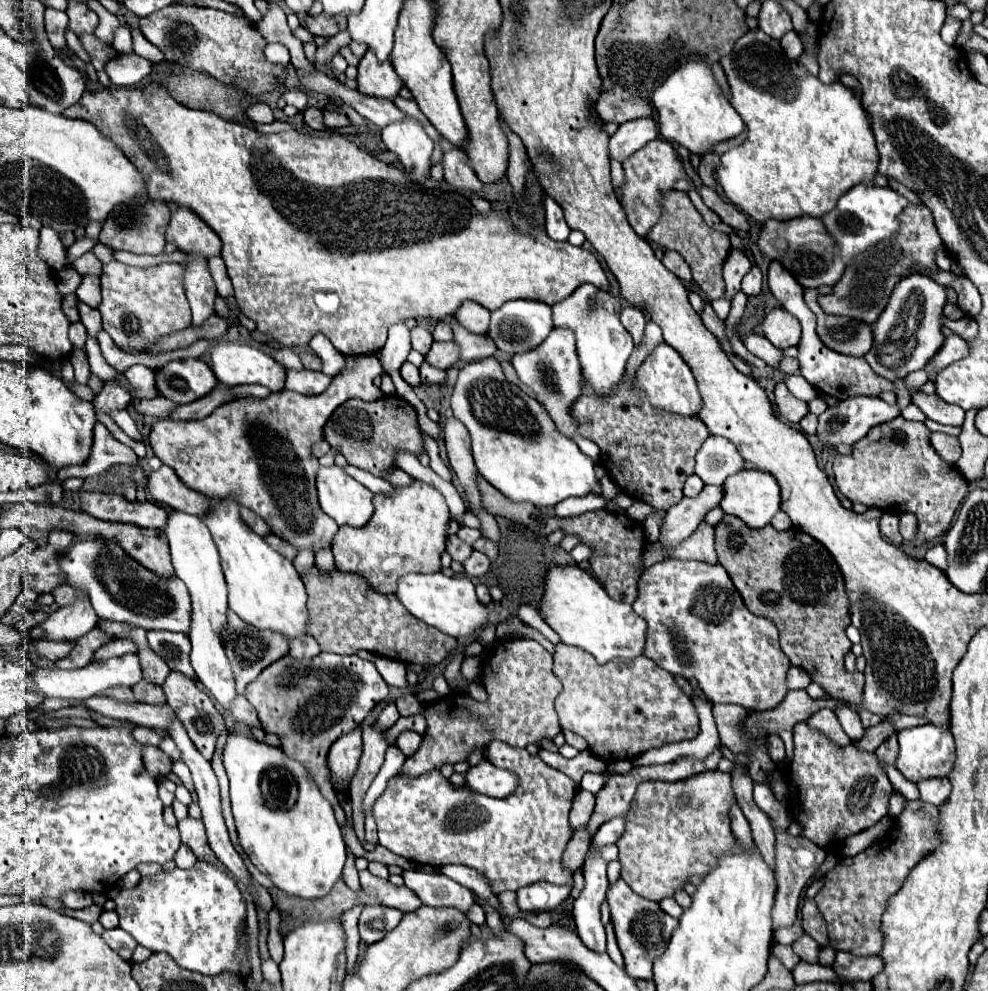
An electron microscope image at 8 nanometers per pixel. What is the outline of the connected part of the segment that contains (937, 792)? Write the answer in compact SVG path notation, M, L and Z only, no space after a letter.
M925 779L917 787L921 791L921 801L931 803L935 807L941 807L947 801L947 795L951 793L949 779Z

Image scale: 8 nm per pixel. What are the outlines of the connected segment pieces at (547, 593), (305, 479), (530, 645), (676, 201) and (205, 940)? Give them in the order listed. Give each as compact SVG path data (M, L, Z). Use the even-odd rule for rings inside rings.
M553 565L547 571L539 613L565 645L585 649L601 665L615 657L631 661L643 653L647 623L635 615L631 605L611 599L601 583L577 565Z
M321 333L309 341L309 347L321 357L323 373L335 375L323 395L307 397L281 391L265 399L233 399L201 421L159 419L151 429L149 441L153 453L165 465L171 465L187 487L215 499L235 497L239 505L263 517L271 533L299 551L311 549L317 553L331 545L339 525L319 507L315 487L319 463L311 455L311 445L323 439L323 425L343 401L353 397L375 401L383 397L383 391L373 385L373 379L383 369L375 355L361 355L355 359L353 369L341 373L345 357Z
M505 639L499 641L491 657L483 665L483 687L489 695L487 703L473 701L469 695L451 693L433 705L421 705L413 693L401 695L395 705L401 715L423 713L427 731L415 755L407 757L397 775L419 777L445 763L465 761L467 753L475 747L485 749L489 741L499 739L513 747L525 747L547 737L553 739L561 733L557 713L553 707L555 697L561 693L561 681L553 675L553 657L533 639Z
M685 191L665 193L663 209L665 211L663 211L661 219L649 231L647 239L653 243L661 243L661 247L665 247L665 249L675 249L689 263L691 273L693 273L693 283L701 289L701 293L705 295L707 301L715 301L715 299L723 297L725 295L725 281L721 275L721 267L723 267L723 263L729 255L729 249L731 249L729 235L707 227L707 223L703 221L699 211L693 207L693 203L689 201Z
M197 861L191 869L161 871L161 875L143 877L133 889L121 889L117 915L119 927L131 933L139 945L169 953L183 969L203 975L223 971L241 975L235 951L239 927L245 923L245 901L237 885L211 863Z

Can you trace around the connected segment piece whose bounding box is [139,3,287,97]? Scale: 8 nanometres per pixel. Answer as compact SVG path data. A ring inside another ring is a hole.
M173 3L139 19L139 29L147 41L163 51L167 61L205 71L213 79L225 85L235 85L253 97L273 91L275 83L287 77L287 65L265 59L263 49L267 41L257 27L243 17L219 9Z

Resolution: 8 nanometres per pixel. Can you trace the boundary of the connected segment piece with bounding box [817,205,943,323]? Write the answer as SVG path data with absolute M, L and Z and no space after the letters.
M907 205L899 215L899 235L895 239L887 239L887 243L879 243L879 247L871 247L871 251L863 251L851 267L845 269L843 277L833 285L829 295L819 295L817 303L827 315L843 315L851 319L859 319L865 323L873 323L883 309L887 307L889 295L893 287L911 273L927 271L927 275L937 273L935 255L941 249L941 237L933 223L933 215L925 205Z

